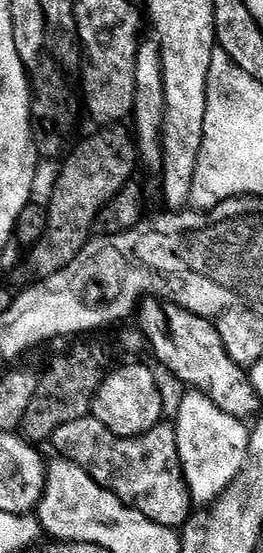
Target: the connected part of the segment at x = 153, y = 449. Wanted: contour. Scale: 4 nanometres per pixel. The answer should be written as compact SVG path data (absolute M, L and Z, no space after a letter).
M91 419L70 422L56 431L56 444L60 444L60 448L68 448L68 452L76 452L80 460L92 460L92 464L96 464L96 468L100 468L100 472L104 472L108 480L112 480L112 472L115 472L114 488L120 488L124 496L132 496L132 503L128 508L143 516L145 521L151 522L160 530L183 529L193 511L194 501L188 491L188 483L184 481L184 471L176 472L176 464L168 460L169 452L160 448L160 444L152 444L152 440L144 440L144 444L130 444L127 440L120 440L123 451L116 451L113 456L108 456L104 448L96 448L102 440L95 431L97 429Z

